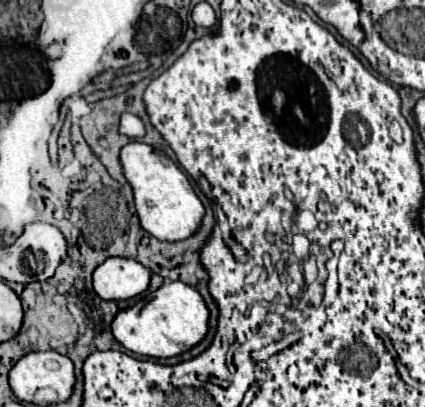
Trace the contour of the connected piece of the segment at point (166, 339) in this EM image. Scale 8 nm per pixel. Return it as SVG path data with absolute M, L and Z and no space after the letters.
M166 281L144 301L142 307L136 305L132 309L120 311L112 323L112 333L118 343L122 343L132 353L154 359L168 359L178 357L198 345L208 335L208 321L210 311L194 287L182 281Z

